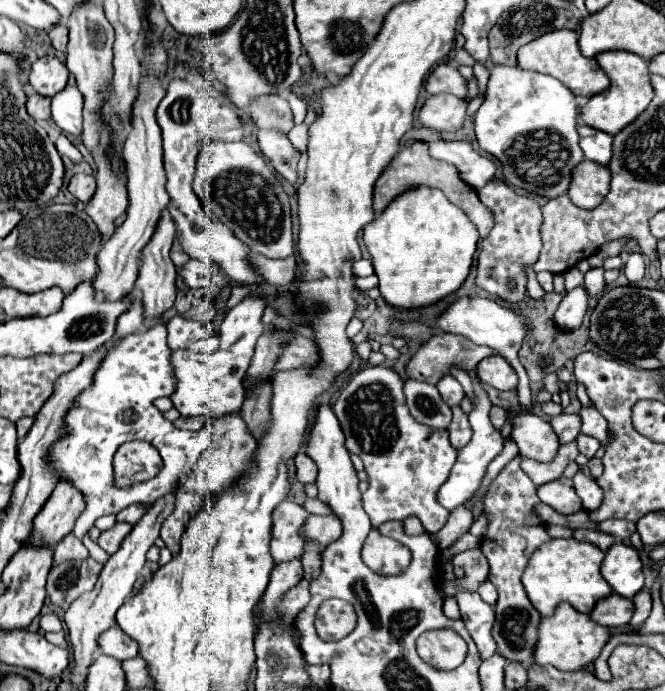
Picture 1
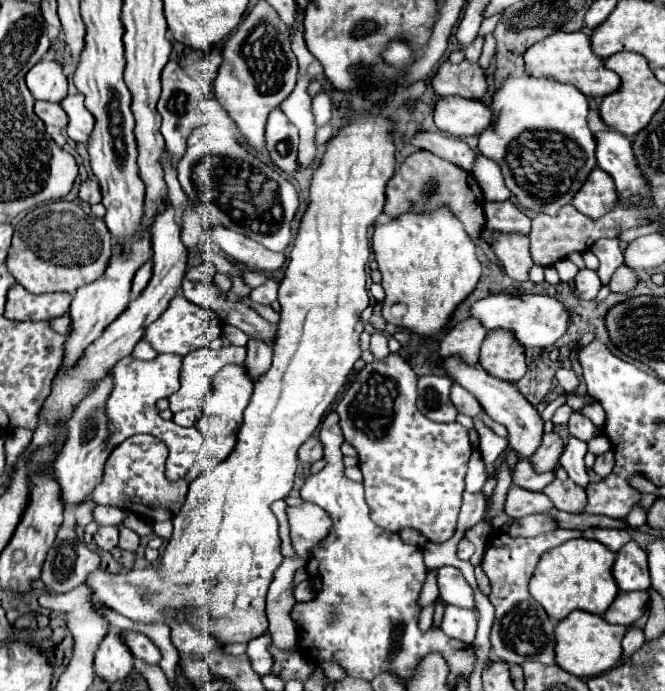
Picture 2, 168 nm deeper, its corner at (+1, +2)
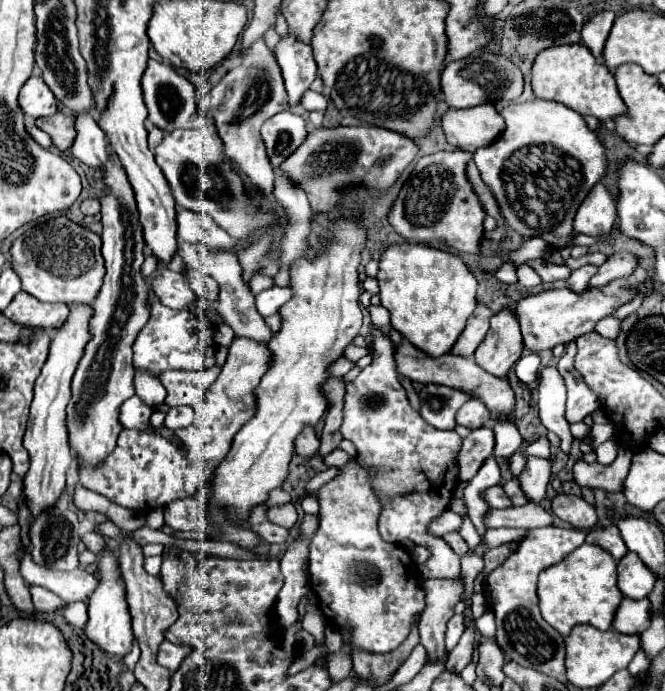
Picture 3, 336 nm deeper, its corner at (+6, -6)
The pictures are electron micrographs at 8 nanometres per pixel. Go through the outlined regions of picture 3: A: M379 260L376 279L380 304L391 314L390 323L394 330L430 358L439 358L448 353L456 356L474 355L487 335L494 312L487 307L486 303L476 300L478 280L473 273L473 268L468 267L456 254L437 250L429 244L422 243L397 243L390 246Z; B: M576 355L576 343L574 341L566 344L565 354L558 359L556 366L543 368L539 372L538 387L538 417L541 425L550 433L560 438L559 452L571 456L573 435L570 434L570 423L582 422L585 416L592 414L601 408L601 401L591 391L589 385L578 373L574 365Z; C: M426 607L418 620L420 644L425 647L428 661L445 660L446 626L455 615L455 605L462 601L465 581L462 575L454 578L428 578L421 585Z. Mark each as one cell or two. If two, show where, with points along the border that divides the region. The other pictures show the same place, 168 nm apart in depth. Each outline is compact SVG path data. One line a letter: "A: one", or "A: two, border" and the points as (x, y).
A: two, border (478, 301), (450, 349), (450, 353)
B: two, border (555, 366), (565, 385), (564, 415), (565, 419), (570, 422)
C: one

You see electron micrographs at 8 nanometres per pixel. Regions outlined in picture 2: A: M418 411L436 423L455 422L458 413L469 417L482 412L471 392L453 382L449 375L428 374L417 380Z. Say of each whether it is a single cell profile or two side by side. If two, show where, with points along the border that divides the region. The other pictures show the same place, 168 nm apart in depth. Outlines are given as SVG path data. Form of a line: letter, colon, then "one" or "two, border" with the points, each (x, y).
A: two, border (453, 382), (449, 388), (449, 399), (458, 412)

